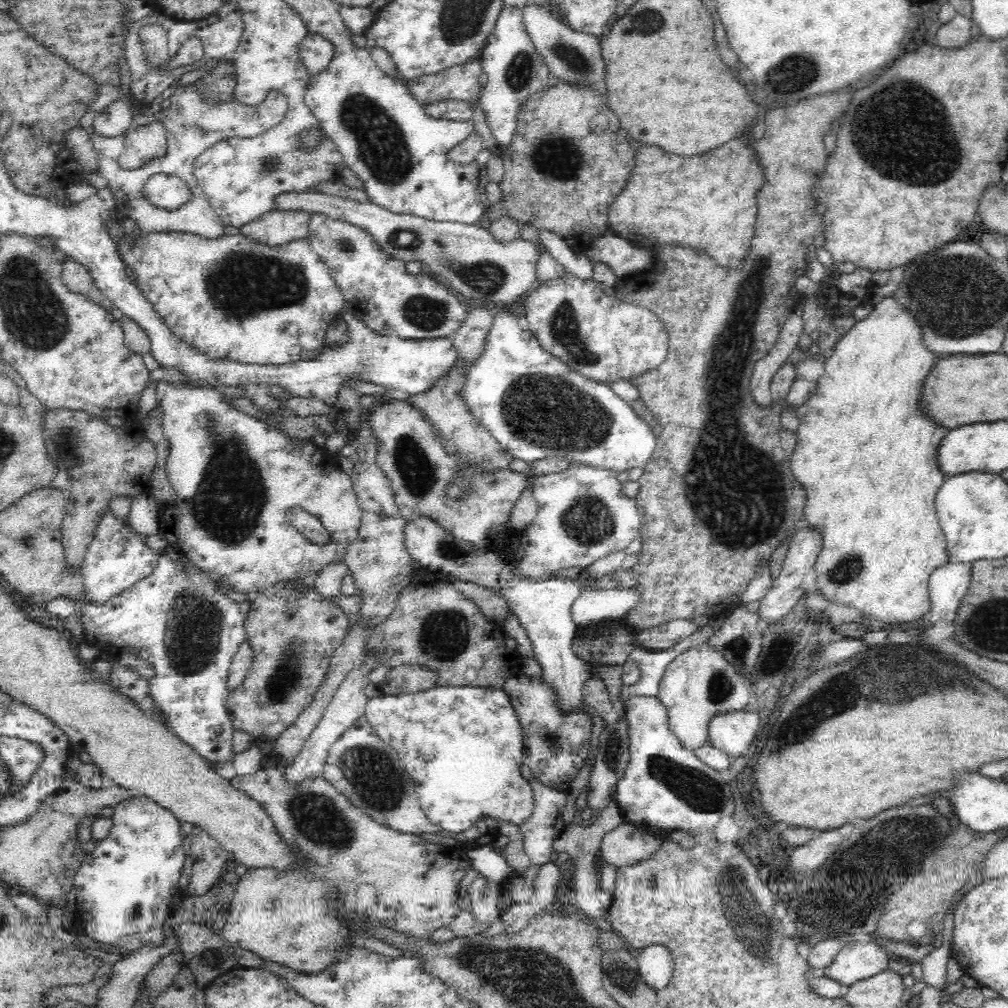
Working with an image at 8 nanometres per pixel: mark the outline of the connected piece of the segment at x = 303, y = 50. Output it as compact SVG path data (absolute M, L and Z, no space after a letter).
M317 32L308 33L295 49L298 62L304 65L310 76L320 74L325 68L328 68L333 57L332 45L321 38Z

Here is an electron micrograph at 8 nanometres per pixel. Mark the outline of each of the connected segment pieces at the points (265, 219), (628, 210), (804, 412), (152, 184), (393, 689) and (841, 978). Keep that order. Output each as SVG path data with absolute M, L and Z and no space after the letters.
M276 210L240 228L240 233L254 243L270 248L282 247L308 236L308 218L310 213L304 210Z
M738 136L720 148L714 148L702 156L680 158L660 148L642 144L635 150L632 170L619 193L608 206L608 227L614 235L628 241L636 249L656 254L666 248L688 248L702 250L724 270L740 271L744 260L751 252L756 233L759 212L758 192L764 188L766 177L760 165L754 141Z
M888 296L875 304L867 318L856 322L848 330L846 336L839 338L834 352L831 352L830 356L824 357L824 373L817 381L816 392L813 392L812 396L809 396L803 405L795 408L799 425L795 430L797 443L789 465L794 478L801 484L804 493L806 493L803 516L808 522L807 526L814 532L819 532L821 540L823 540L822 548L817 554L813 566L816 570L818 592L830 602L836 602L840 606L852 606L861 614L872 616L874 620L880 620L880 622L886 622L886 624L914 622L914 620L920 620L920 618L923 620L931 605L929 597L930 574L936 568L946 566L949 562L947 540L939 525L935 509L935 494L945 479L944 474L941 474L941 470L937 468L936 449L948 430L920 416L918 412L921 412L921 410L919 410L919 406L916 406L916 394L919 395L918 390L920 390L921 382L928 374L928 370L933 367L932 364L936 362L936 358L940 357L934 357L932 353L928 353L924 349L921 332L917 328L917 324L913 322L912 317L901 306L898 306L898 303L891 296Z
M165 173L152 175L144 182L139 193L154 209L164 208L169 212L187 204L193 195L179 176Z
M401 664L390 667L386 676L377 684L381 694L424 692L437 685L438 673L420 664Z
M876 940L855 941L841 948L829 968L824 969L825 976L841 985L850 986L888 970L891 957Z

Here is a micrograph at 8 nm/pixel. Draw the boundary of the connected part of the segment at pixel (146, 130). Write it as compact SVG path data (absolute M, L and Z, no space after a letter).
M157 122L142 124L123 136L123 153L119 167L124 170L138 170L144 164L164 158L168 154L167 132Z

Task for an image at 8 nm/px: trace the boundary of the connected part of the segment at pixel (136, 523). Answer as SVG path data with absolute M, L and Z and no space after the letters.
M138 496L131 502L131 509L127 514L128 526L140 536L157 536L157 520L159 506L153 496Z

